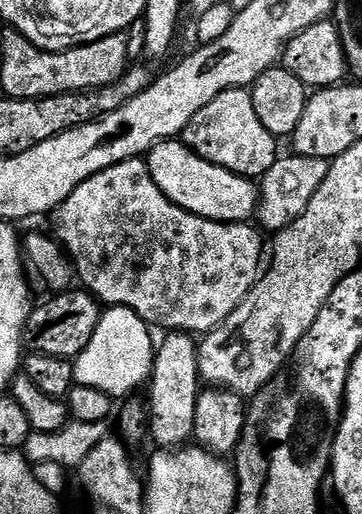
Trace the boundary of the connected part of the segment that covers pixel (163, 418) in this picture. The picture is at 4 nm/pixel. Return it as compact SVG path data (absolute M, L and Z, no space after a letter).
M172 331L164 342L159 342L152 362L152 405L150 401L150 437L164 451L175 451L193 440L195 405L202 392L198 341L193 334Z

